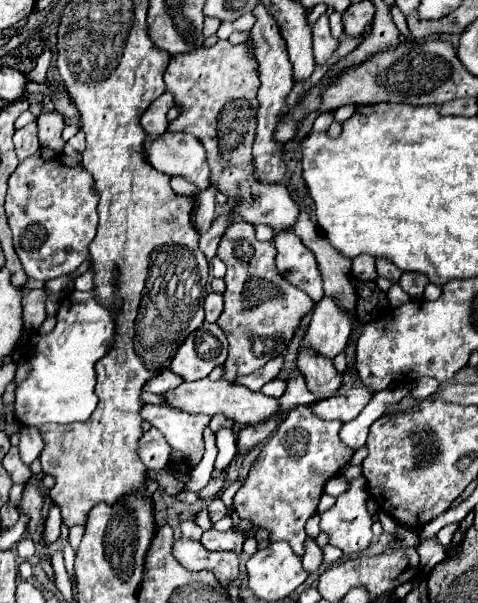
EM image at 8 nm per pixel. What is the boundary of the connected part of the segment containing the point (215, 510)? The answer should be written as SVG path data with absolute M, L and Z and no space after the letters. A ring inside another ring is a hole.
M213 498L213 500L209 502L207 510L209 510L211 522L217 522L217 520L221 520L221 518L225 516L225 504L221 502L221 498Z

